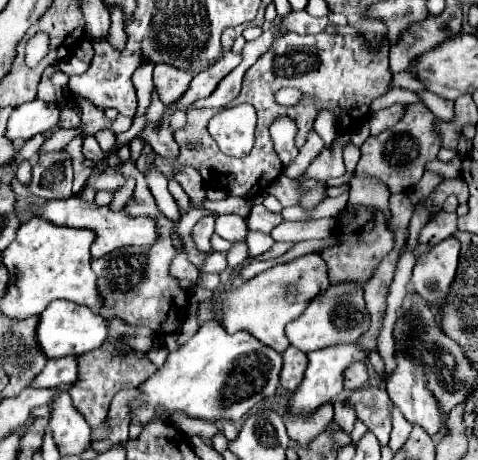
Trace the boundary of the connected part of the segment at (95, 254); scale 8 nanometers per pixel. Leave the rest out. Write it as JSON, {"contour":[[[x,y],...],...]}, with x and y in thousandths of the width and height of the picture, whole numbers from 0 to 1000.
{"contour":[[[151,426],[146,435],[100,435],[92,443],[67,443],[59,457],[71,470],[84,470],[109,487],[121,487],[121,491],[192,500],[201,509],[197,530],[188,539],[192,561],[209,561],[209,557],[218,557],[243,539],[255,539],[255,535],[280,535],[280,530],[285,535],[314,535],[331,517],[331,504],[322,496],[322,478],[314,478],[314,474],[268,474],[255,457],[230,461],[226,448],[205,452],[197,439],[184,443],[184,439],[163,435],[159,426]]]}

